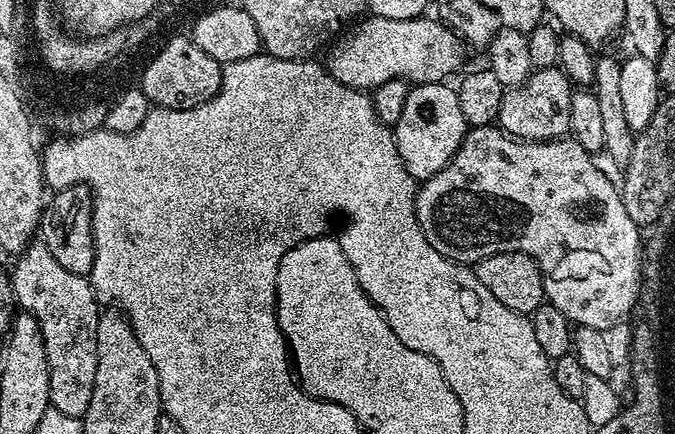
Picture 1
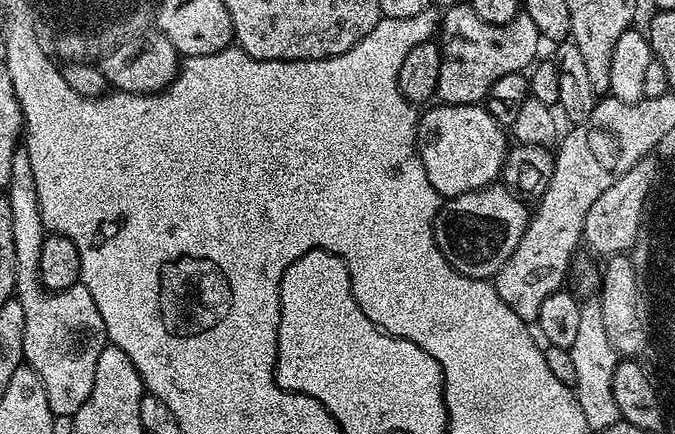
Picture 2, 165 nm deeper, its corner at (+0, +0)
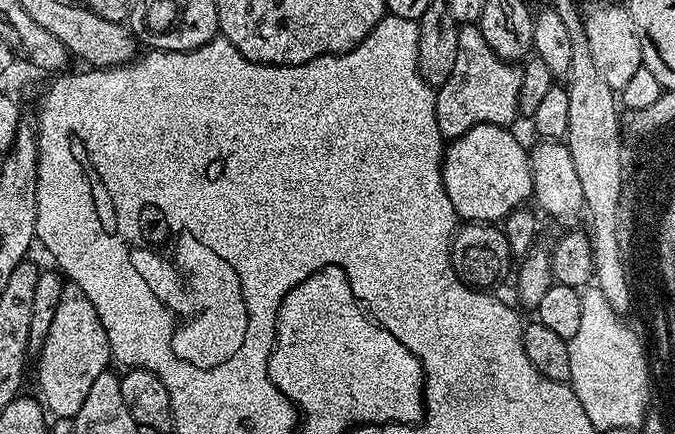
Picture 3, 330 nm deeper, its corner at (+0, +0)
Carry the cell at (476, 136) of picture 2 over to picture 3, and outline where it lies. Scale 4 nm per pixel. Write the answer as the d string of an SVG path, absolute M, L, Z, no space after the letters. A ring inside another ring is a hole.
M479 124L451 141L444 149L442 178L446 194L454 206L457 217L464 222L496 224L507 218L516 207L523 207L533 199L532 175L528 161L529 149L520 145L520 140L503 124Z

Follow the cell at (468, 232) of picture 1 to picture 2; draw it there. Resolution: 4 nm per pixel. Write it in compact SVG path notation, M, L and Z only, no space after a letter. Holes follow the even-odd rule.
M489 186L476 192L445 199L440 213L432 223L438 250L450 262L450 266L463 276L475 280L495 277L506 258L514 254L518 242L524 236L530 219L530 208L525 201L507 186Z

